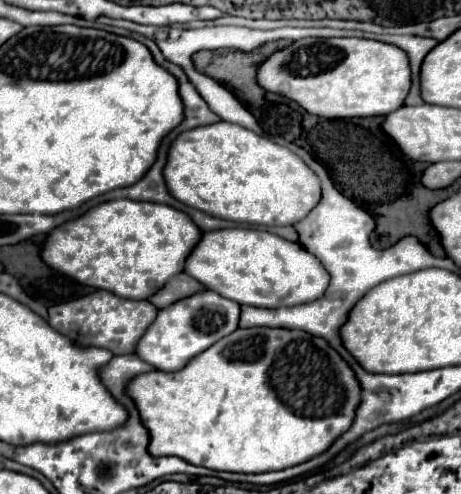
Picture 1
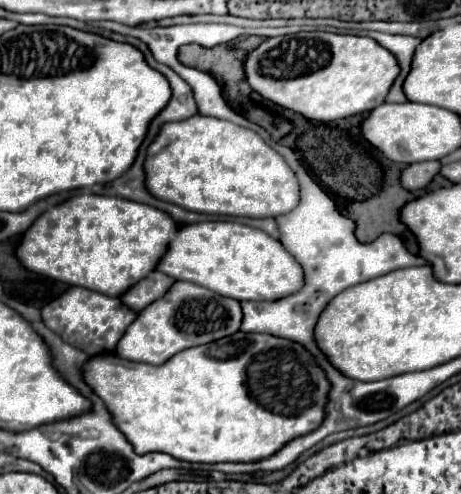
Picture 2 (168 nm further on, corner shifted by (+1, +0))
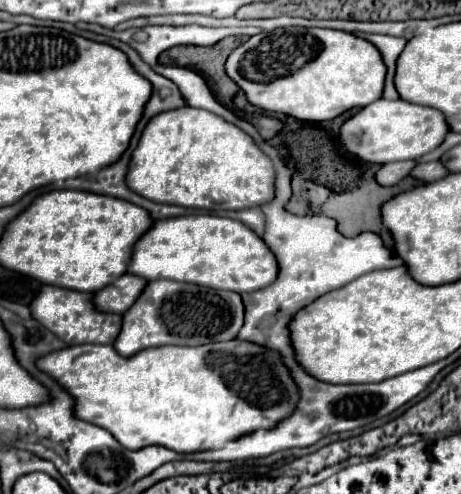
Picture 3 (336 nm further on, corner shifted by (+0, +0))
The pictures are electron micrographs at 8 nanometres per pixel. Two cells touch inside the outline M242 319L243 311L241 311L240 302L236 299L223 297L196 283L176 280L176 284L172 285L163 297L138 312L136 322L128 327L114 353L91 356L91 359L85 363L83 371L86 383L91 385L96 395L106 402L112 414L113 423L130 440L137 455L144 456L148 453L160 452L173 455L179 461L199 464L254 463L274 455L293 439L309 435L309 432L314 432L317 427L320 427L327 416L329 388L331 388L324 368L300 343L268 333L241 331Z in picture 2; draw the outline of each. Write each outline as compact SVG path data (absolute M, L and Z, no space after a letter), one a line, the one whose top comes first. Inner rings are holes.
M176 280L163 297L138 312L136 322L128 327L114 353L128 361L162 365L180 351L235 335L242 319L243 311L236 299L223 297L196 283Z
M241 330L216 342L180 351L162 365L128 361L107 353L91 356L83 371L86 383L106 402L113 423L130 440L137 455L160 452L199 464L254 463L274 455L293 439L309 435L327 416L331 388L324 368L300 343Z

